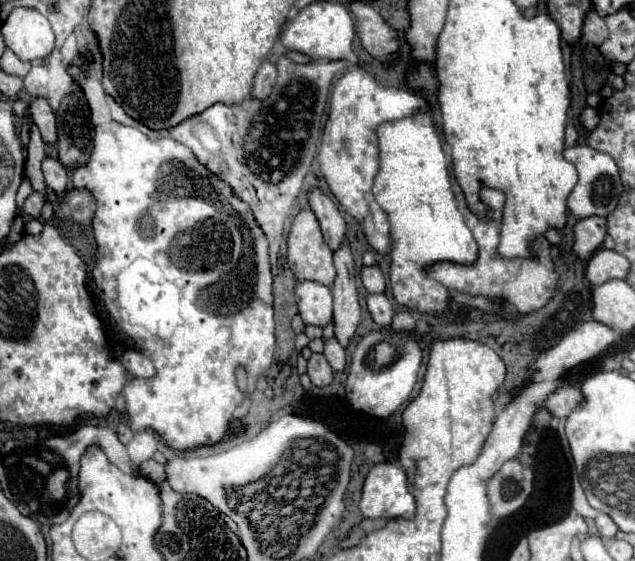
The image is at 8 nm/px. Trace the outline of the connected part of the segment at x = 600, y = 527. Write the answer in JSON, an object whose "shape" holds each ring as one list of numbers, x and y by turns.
{"shape":[[601,513,597,519,595,519,595,529,597,529,597,535,603,537,603,539,611,539,615,537,617,533,617,525,609,519,609,515]]}

